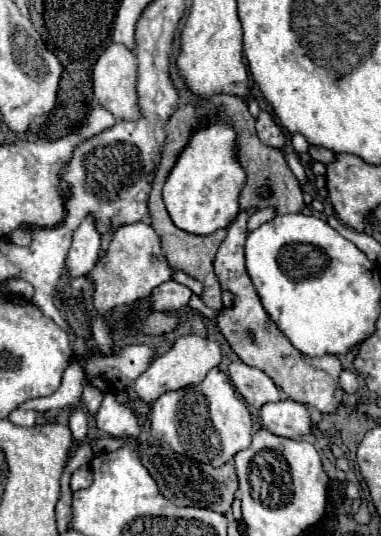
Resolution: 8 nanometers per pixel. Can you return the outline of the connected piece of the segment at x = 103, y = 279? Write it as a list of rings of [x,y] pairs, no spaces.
[[[134,222],[116,228],[106,254],[98,258],[96,266],[92,268],[92,272],[88,272],[86,278],[94,284],[92,304],[100,314],[104,314],[112,308],[130,306],[146,298],[152,288],[170,280],[172,272],[174,270],[166,264],[160,252],[160,240],[158,234],[152,230],[152,226],[146,222]]]

